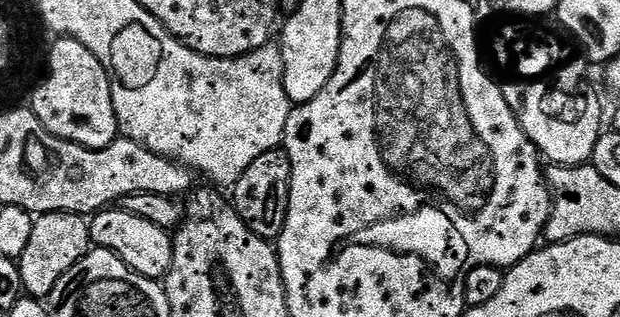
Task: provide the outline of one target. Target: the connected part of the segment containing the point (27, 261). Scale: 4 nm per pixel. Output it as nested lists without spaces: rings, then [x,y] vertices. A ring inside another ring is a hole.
[[[42,213],[34,220],[34,231],[26,251],[18,258],[22,271],[24,292],[29,297],[47,299],[54,287],[58,287],[58,279],[81,261],[92,245],[92,230],[89,222],[78,213]]]

